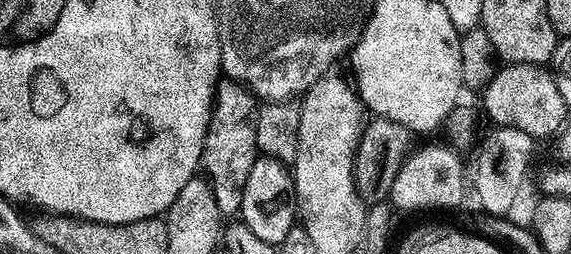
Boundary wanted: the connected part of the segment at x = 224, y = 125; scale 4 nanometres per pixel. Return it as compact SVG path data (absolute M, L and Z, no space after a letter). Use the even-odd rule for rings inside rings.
M219 78L218 87L214 90L214 110L210 113L210 124L202 142L201 170L209 180L210 187L215 193L216 205L224 217L239 214L244 201L244 181L248 181L248 173L252 173L252 165L259 157L258 142L256 141L256 96L249 87L237 79Z

